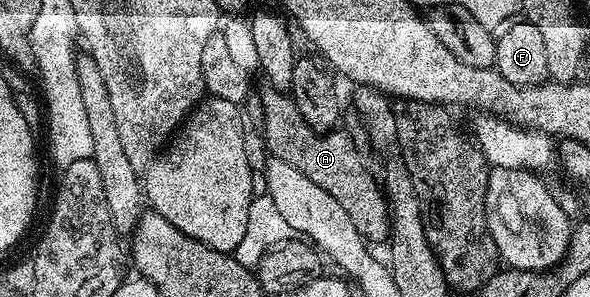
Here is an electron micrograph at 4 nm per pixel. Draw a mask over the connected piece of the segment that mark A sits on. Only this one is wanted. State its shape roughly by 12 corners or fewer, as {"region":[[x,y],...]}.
{"region":[[259,94],[268,153],[338,200],[364,241],[388,201],[341,131],[314,132],[291,96]]}

